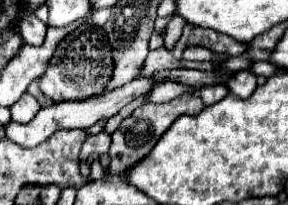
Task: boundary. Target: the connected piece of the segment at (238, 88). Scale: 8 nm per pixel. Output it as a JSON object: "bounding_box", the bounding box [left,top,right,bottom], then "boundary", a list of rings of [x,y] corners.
{"bounding_box":[226,69,256,97],"boundary":[[[244,69],[244,71],[238,71],[234,77],[230,77],[226,85],[230,93],[238,97],[250,97],[256,89],[256,75],[250,69]]]}

